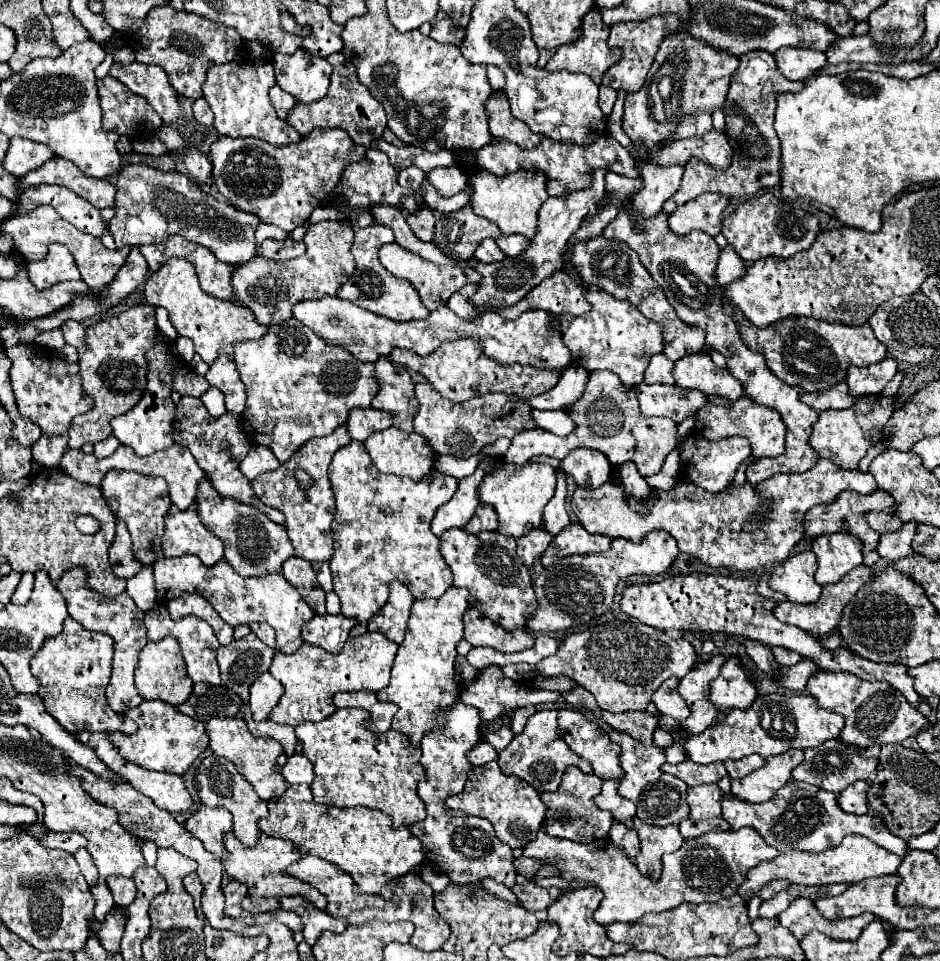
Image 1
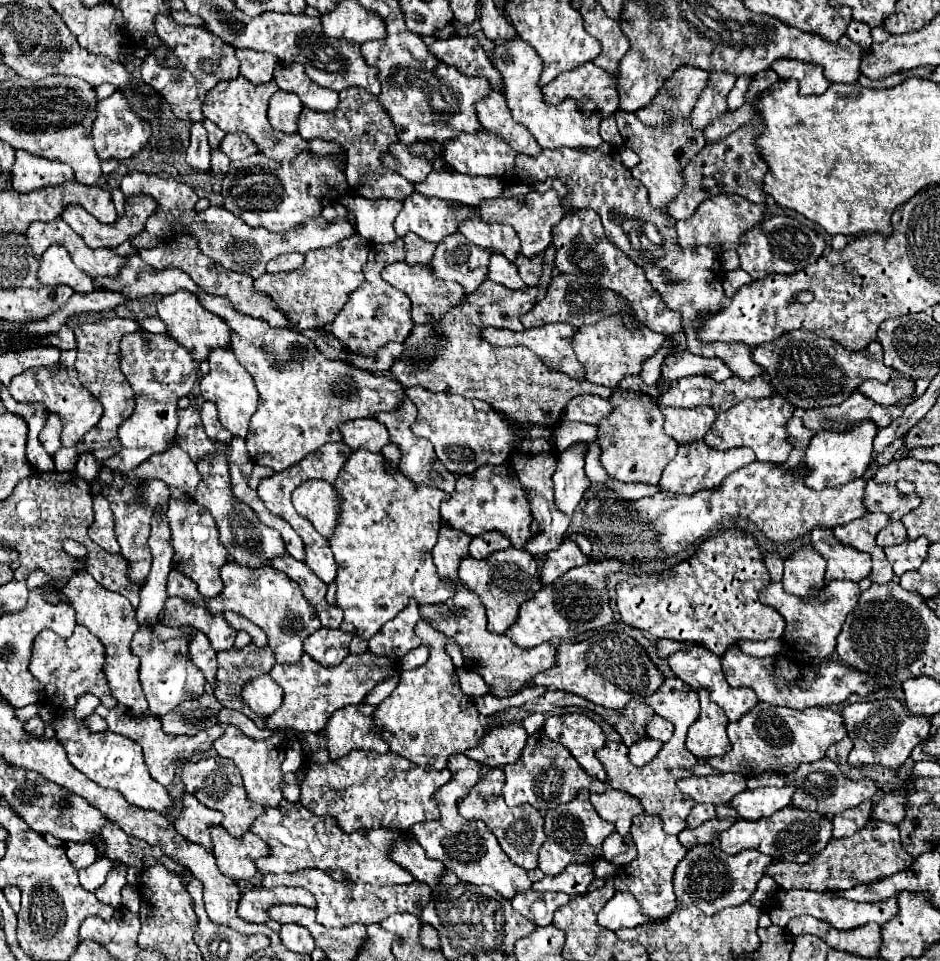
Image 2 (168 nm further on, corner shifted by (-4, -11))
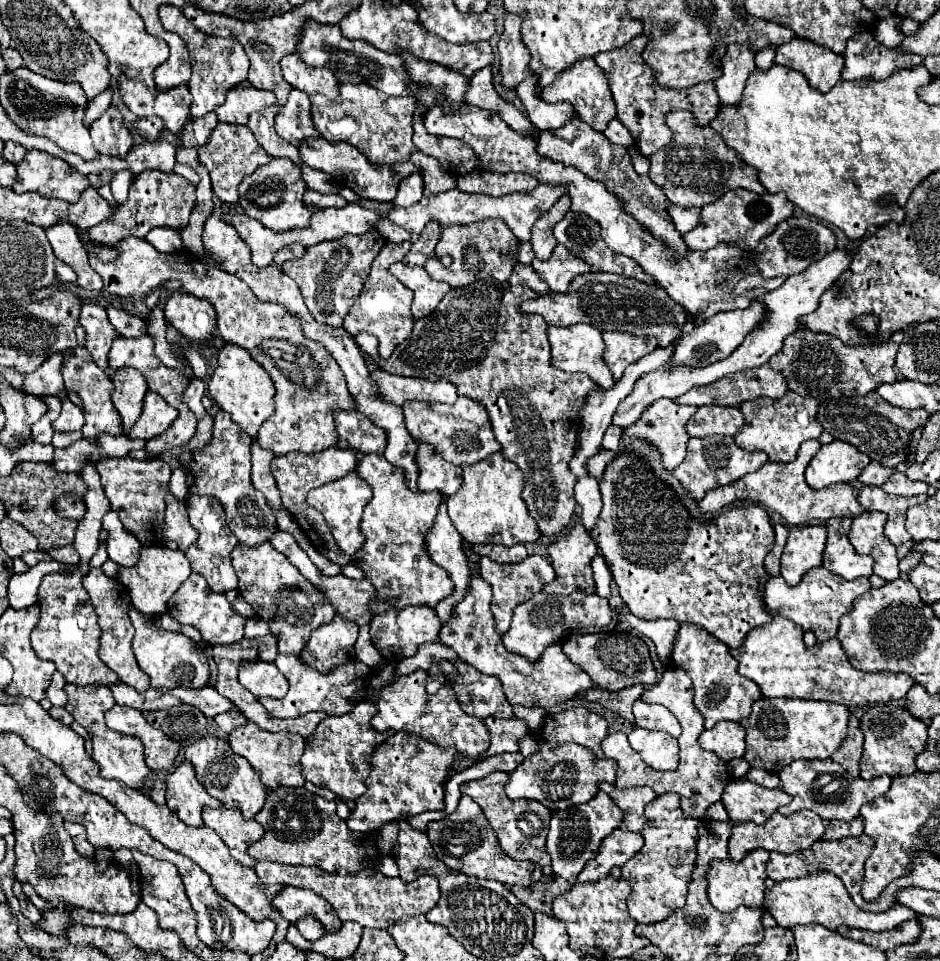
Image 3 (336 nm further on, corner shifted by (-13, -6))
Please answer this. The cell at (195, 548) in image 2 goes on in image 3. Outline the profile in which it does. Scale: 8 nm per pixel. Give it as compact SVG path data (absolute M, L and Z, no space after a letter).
M190 494L186 498L186 510L188 510L188 520L190 520L192 528L198 532L196 542L186 552L186 558L188 558L190 566L192 566L192 572L202 574L206 578L208 586L214 592L222 592L224 594L224 592L236 590L238 588L238 576L234 574L234 568L232 568L232 562L230 562L230 552L234 550L238 540L228 530L224 508L220 506L220 502L216 498Z

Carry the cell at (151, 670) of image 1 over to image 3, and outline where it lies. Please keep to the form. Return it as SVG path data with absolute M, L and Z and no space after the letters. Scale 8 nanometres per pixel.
M138 610L130 612L130 620L136 628L132 650L138 660L138 666L150 676L152 688L194 688L200 690L208 686L208 660L200 648L196 648L194 640L180 632L168 632L160 624L160 616L140 614Z

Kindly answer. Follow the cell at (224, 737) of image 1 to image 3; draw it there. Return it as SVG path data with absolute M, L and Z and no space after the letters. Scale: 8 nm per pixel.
M248 722L246 726L234 728L228 736L230 748L244 756L250 766L260 774L262 784L268 790L276 790L278 786L288 786L288 788L298 788L304 786L304 778L300 774L300 756L304 752L304 738L300 734L292 734L292 732L264 732L262 728L258 728L254 722Z

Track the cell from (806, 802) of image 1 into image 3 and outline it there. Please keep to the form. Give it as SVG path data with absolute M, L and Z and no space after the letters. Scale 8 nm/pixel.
M800 810L796 814L782 816L780 812L776 812L768 818L768 822L764 822L760 826L754 824L754 822L736 824L732 828L732 836L730 836L730 842L728 842L728 854L730 854L732 860L744 858L746 852L756 850L756 848L766 848L770 852L776 850L776 852L782 852L782 854L794 854L794 852L810 848L816 840L822 840L824 832L826 832L826 826L824 826L824 822L818 814L812 814L808 810Z

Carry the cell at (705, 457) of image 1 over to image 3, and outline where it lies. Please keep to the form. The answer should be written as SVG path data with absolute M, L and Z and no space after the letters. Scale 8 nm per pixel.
M710 436L710 438L690 438L688 442L688 454L684 458L684 462L672 472L678 482L682 484L682 488L694 498L700 500L704 498L704 494L716 486L722 484L730 484L738 478L742 478L744 474L750 474L754 470L758 470L764 462L766 462L766 454L764 452L748 452L740 446L736 446L736 442L732 440L732 436Z

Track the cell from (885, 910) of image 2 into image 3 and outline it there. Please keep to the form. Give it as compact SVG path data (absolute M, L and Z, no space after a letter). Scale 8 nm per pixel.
M820 872L812 874L800 880L784 880L776 882L772 888L766 888L766 900L764 908L774 916L774 920L784 926L792 928L798 924L810 924L818 922L830 930L836 930L838 926L850 926L850 928L862 928L862 930L872 930L872 932L882 932L882 930L892 930L900 922L906 922L908 918L914 918L912 910L908 906L892 906L892 910L886 912L868 912L858 908L840 878L836 878L832 872Z

